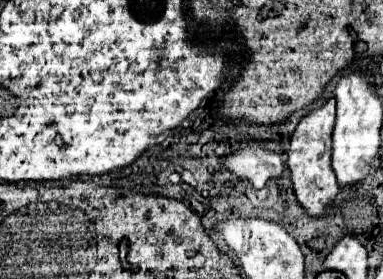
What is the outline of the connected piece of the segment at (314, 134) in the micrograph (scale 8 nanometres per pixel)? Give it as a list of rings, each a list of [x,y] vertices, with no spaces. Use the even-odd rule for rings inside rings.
[[[331,96],[321,108],[303,116],[291,136],[289,158],[287,166],[291,170],[291,180],[295,188],[295,196],[299,204],[311,216],[319,216],[329,202],[333,202],[335,194],[339,192],[337,178],[331,168],[331,132],[335,124],[335,98]]]

